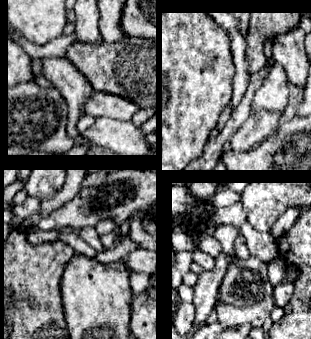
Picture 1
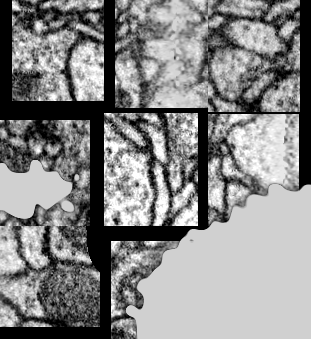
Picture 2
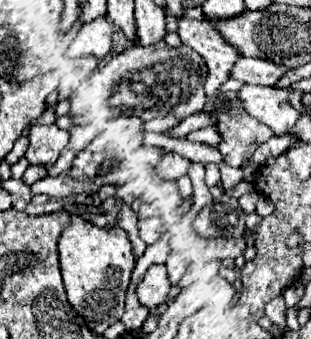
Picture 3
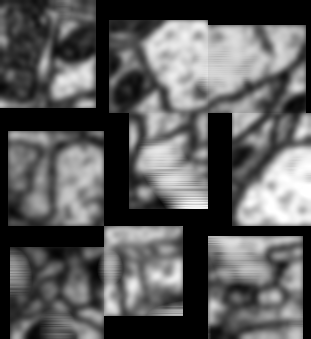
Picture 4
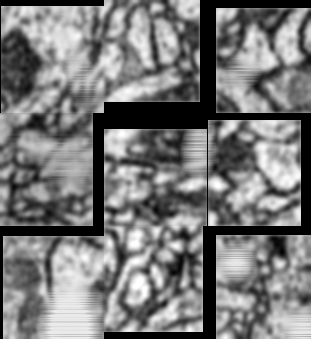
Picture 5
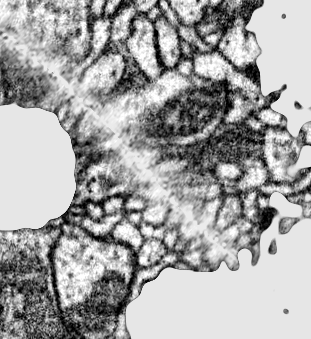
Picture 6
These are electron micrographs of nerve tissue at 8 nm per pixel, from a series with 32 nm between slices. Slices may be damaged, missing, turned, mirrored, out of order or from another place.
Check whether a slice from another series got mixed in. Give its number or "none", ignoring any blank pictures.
4

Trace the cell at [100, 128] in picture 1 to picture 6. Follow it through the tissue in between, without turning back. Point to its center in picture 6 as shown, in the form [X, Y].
[284, 154]

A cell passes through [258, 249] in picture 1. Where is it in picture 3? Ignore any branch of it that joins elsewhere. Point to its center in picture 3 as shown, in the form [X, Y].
[231, 176]

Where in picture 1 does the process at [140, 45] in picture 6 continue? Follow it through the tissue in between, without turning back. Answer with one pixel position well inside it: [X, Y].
[289, 49]

